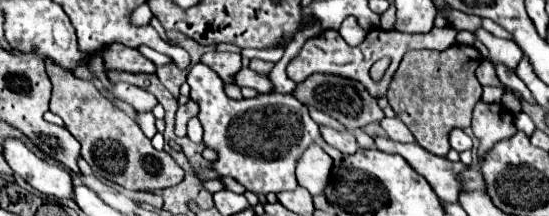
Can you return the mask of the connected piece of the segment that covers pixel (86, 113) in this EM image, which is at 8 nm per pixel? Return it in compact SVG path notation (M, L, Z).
M67 73L53 77L51 111L57 113L73 137L81 143L83 159L93 167L97 177L105 177L133 191L165 189L177 185L183 179L183 169L165 151L155 151L151 139L139 129L139 125L117 109L93 83L81 81Z

